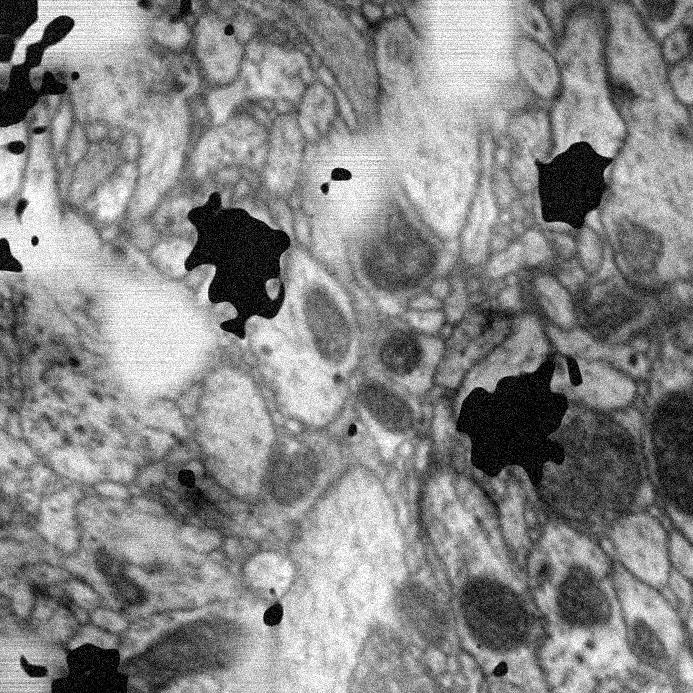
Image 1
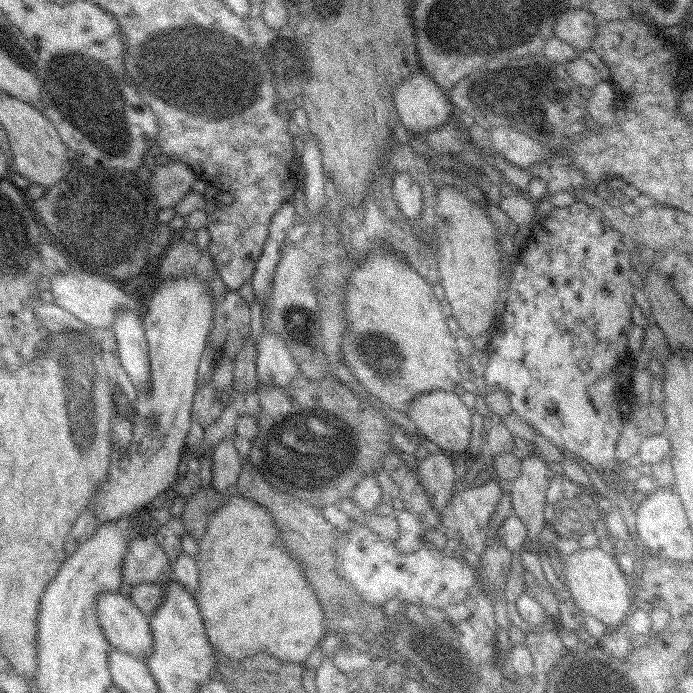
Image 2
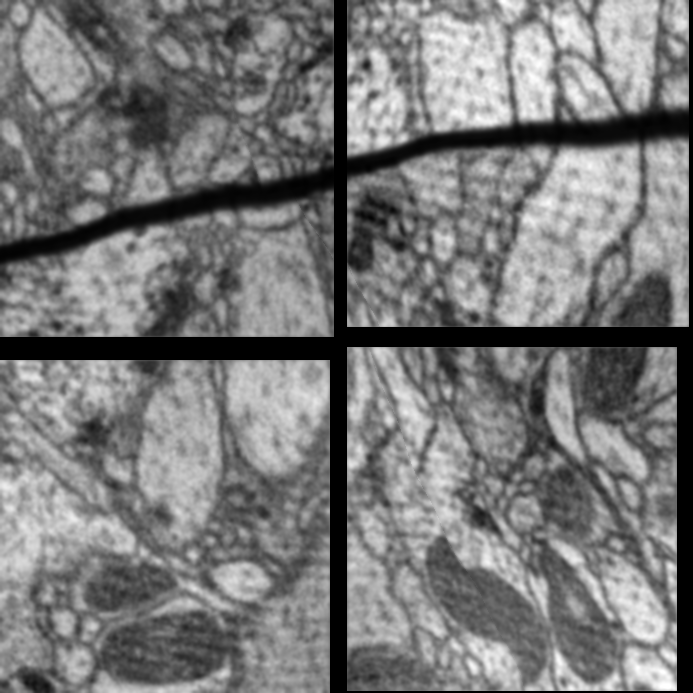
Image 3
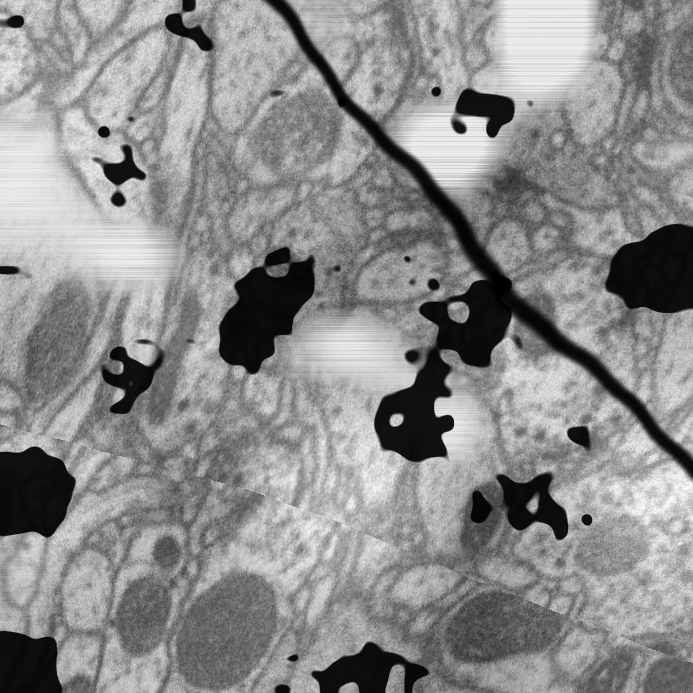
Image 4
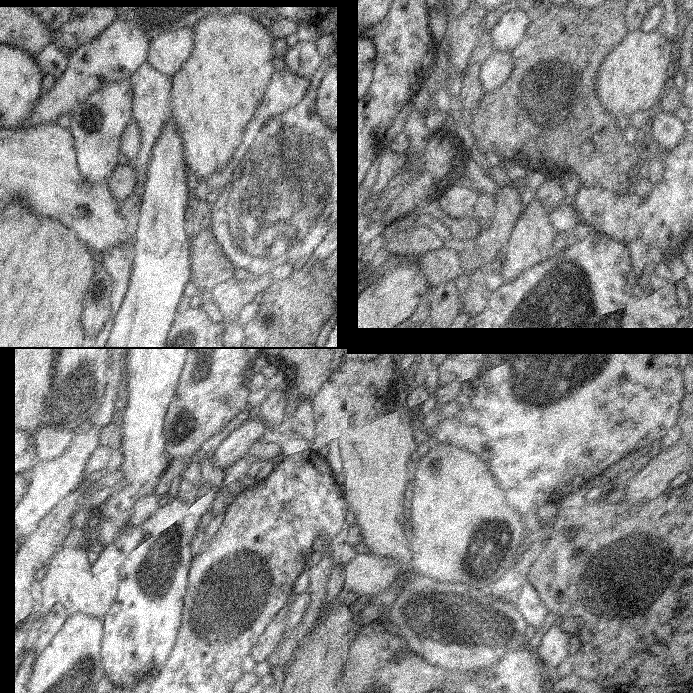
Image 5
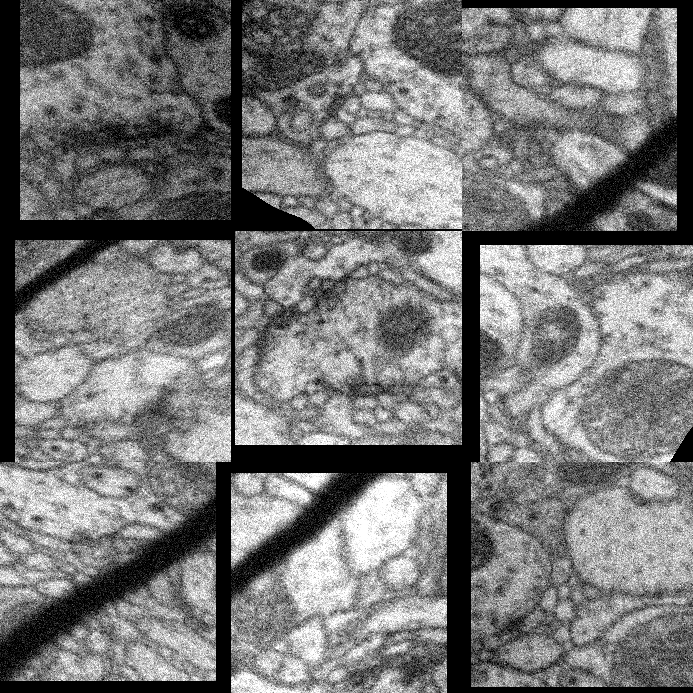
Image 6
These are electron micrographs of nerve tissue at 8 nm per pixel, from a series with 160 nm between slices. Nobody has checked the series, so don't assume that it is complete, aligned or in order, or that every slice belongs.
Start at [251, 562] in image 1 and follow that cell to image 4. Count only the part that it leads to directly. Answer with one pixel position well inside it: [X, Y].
[422, 587]

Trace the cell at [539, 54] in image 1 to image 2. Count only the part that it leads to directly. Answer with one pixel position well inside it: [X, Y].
[127, 626]

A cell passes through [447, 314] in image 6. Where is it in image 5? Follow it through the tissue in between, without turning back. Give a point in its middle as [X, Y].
[234, 588]

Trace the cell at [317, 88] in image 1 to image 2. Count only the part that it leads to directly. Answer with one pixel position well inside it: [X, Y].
[412, 536]

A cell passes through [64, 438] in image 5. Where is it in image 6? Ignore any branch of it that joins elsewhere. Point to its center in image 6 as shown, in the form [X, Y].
[307, 640]

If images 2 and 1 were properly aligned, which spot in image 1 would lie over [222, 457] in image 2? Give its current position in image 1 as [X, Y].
[474, 266]

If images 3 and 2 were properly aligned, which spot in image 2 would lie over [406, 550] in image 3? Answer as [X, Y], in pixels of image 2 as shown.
[286, 97]

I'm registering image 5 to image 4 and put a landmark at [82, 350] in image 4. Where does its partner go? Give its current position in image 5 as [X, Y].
[101, 373]

